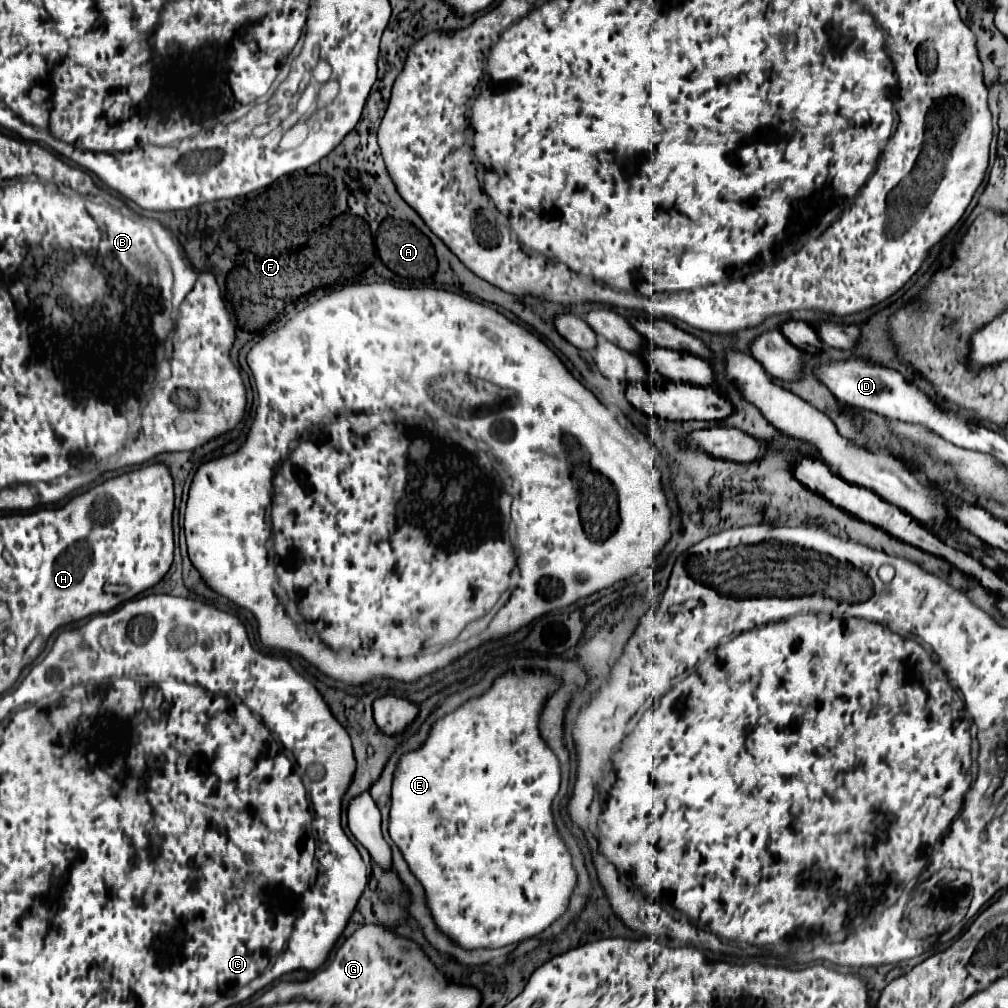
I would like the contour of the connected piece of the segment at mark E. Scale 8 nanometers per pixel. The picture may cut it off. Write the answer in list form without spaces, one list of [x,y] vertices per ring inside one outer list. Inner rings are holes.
[[[539,670],[509,671],[494,681],[494,686],[482,694],[480,698],[468,700],[462,704],[456,712],[450,712],[442,720],[438,720],[424,742],[422,748],[408,752],[400,758],[398,768],[394,772],[394,784],[392,784],[392,808],[390,808],[390,838],[394,844],[402,850],[404,860],[408,862],[412,874],[422,882],[428,898],[430,912],[438,924],[438,928],[448,934],[456,944],[462,948],[500,948],[508,946],[514,942],[522,942],[526,938],[532,938],[540,934],[544,928],[548,928],[558,916],[564,914],[568,908],[568,900],[576,888],[576,870],[572,868],[572,858],[560,840],[554,820],[552,820],[552,800],[560,788],[560,766],[558,758],[554,752],[546,746],[546,742],[538,736],[538,720],[540,719],[540,710],[546,698],[557,690],[560,681],[555,675],[545,673]],[[508,784],[520,784],[518,790],[510,792]]]

